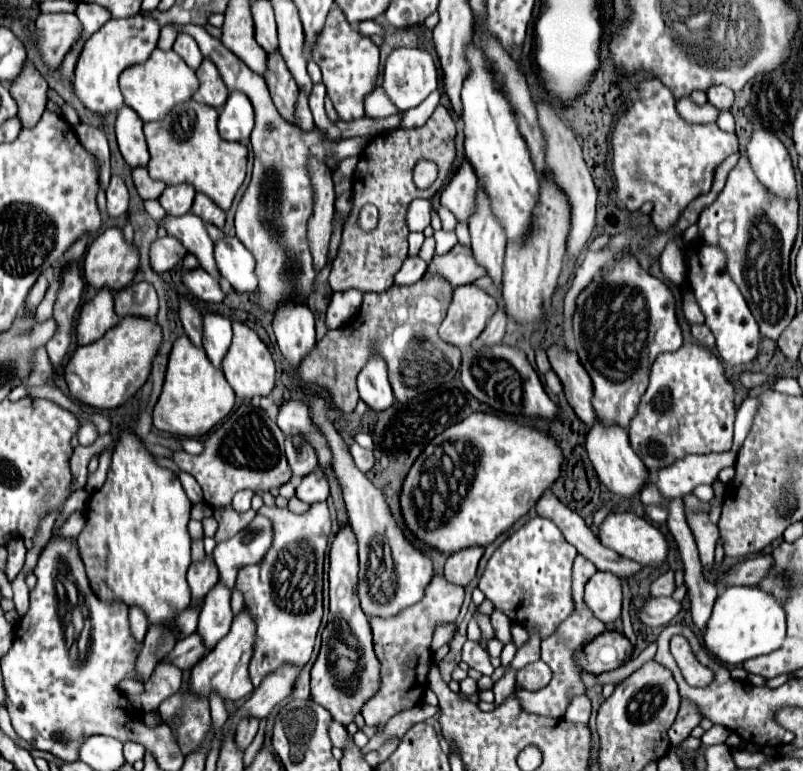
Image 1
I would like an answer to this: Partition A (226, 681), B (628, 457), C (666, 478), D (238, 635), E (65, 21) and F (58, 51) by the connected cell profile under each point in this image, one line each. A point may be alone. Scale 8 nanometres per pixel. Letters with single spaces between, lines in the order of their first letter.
A D
B
C
E F

